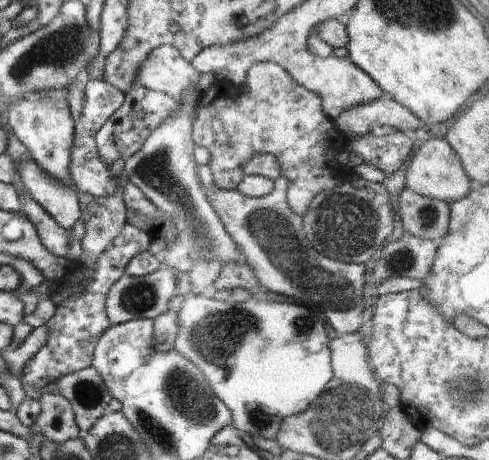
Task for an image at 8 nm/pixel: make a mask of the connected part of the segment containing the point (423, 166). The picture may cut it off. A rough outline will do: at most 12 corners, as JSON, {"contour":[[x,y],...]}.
{"contour":[[444,138],[423,142],[405,187],[448,204],[469,178]]}

